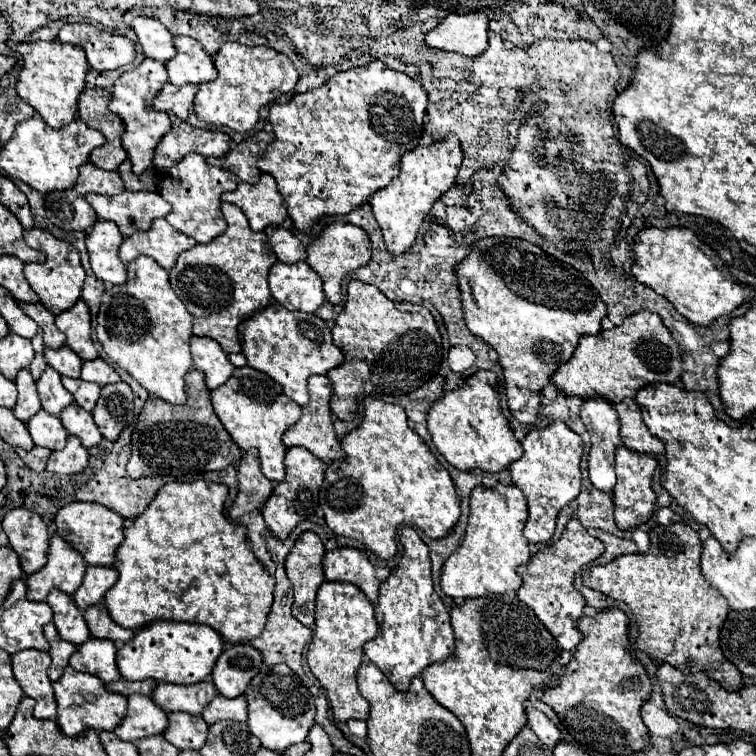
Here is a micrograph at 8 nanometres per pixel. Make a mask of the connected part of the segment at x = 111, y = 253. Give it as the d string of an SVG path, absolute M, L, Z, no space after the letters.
M99 220L87 234L87 250L91 268L107 286L121 286L127 280L127 268L119 260L119 246L123 234L117 224Z

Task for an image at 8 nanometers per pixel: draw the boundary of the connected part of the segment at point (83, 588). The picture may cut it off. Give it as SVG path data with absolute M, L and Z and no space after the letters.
M87 566L83 584L73 594L75 604L85 610L103 600L105 592L115 584L117 570L113 566Z

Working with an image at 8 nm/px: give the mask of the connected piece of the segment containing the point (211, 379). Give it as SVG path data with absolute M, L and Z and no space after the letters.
M191 338L191 354L195 368L205 372L205 382L209 390L217 390L223 386L235 372L235 366L229 362L229 356L219 346L219 342L211 338Z

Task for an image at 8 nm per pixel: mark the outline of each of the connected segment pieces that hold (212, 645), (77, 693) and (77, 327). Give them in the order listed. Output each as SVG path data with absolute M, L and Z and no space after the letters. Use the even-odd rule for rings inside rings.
M157 620L143 626L133 640L123 644L117 652L117 668L125 680L153 678L157 682L195 684L211 674L223 648L225 642L213 628L203 624L175 624Z
M67 666L61 680L53 684L53 690L55 690L55 700L57 700L57 724L71 738L85 732L87 728L93 728L97 732L115 730L121 724L127 710L125 696L109 692L103 680L85 672L75 672L71 666ZM87 696L93 696L93 700L87 700Z
M79 300L69 310L57 314L57 328L65 332L67 346L79 354L83 360L97 358L97 350L91 340L91 314L85 300Z

